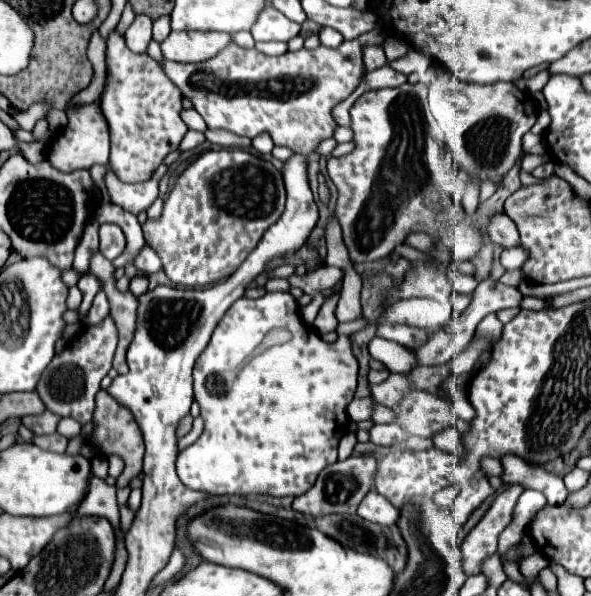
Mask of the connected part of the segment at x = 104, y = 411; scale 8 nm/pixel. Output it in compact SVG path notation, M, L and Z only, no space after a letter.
M99 394L97 396L97 410L95 410L95 430L93 430L93 444L101 450L101 452L119 452L119 456L123 456L125 460L125 470L123 474L117 478L117 488L127 488L127 484L139 476L141 472L141 464L143 464L143 436L139 432L139 426L133 422L131 412L127 412L127 408L119 406L111 396L107 394Z

